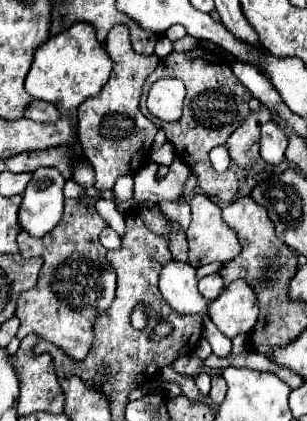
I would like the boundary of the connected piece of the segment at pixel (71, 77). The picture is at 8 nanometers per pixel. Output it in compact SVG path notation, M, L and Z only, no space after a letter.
M73 23L69 29L63 29L61 33L49 35L49 39L35 49L33 63L31 63L31 69L29 69L27 79L25 79L25 89L27 89L27 93L31 97L53 103L59 109L61 115L75 115L77 107L85 99L95 97L103 89L103 85L107 83L107 79L111 75L111 69L113 69L113 61L111 61L109 53L105 51L103 43L97 41L93 25L89 25L89 23Z

